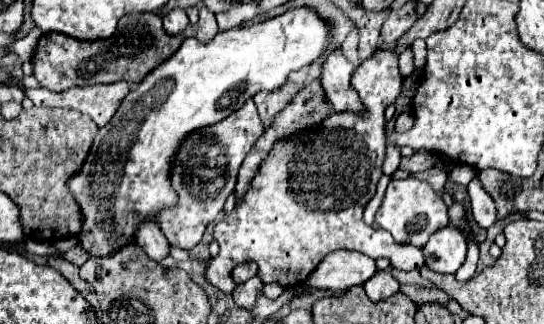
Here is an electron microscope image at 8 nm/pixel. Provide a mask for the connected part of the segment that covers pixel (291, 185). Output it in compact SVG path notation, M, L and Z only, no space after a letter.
M376 49L352 75L352 87L358 91L362 103L366 105L366 115L356 113L334 113L330 119L294 135L292 139L280 141L270 157L262 163L258 175L252 181L250 191L244 201L234 207L234 211L226 213L220 223L214 227L214 239L220 243L220 253L212 257L210 267L206 271L208 281L224 293L232 293L236 287L232 279L232 269L246 261L256 261L260 271L258 277L264 283L280 283L282 287L300 285L318 263L332 251L350 249L360 251L372 259L388 257L392 267L402 271L412 271L424 267L422 249L414 245L398 245L392 235L384 229L376 229L364 223L362 211L366 203L374 197L378 179L382 177L382 161L386 155L386 119L384 109L396 101L402 91L404 77L398 69L398 55L392 49Z

